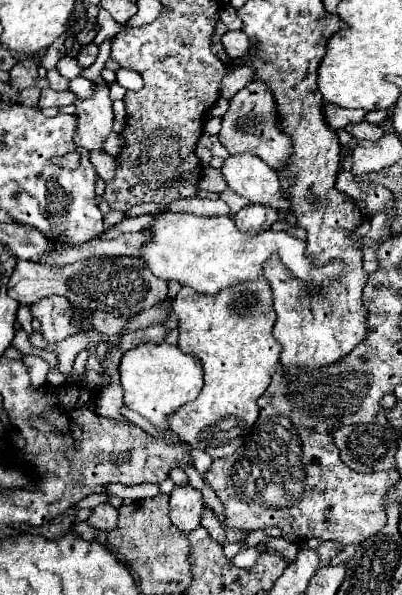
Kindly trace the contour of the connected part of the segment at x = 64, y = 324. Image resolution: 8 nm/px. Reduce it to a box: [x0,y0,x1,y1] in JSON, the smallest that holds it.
[32,297,78,341]

